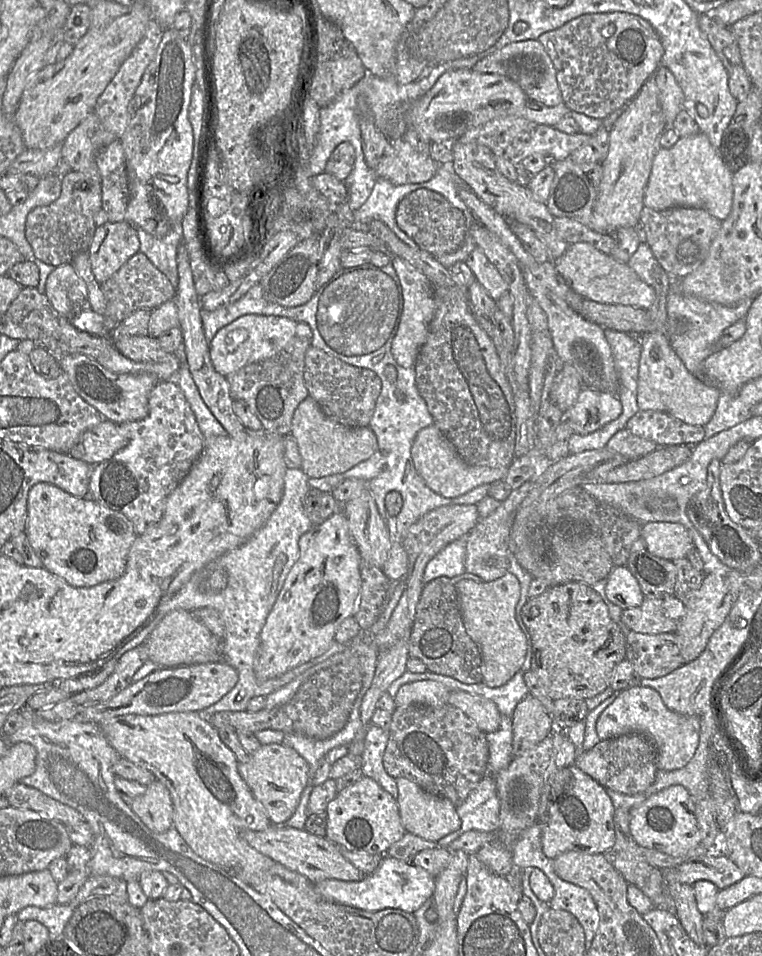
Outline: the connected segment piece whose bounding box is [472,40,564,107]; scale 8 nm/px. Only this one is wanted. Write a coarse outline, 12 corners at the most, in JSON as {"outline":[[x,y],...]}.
{"outline":[[538,40],[507,44],[472,70],[510,78],[529,99],[564,102]]}

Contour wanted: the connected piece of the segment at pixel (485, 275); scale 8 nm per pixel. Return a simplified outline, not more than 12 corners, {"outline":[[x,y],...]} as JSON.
{"outline":[[480,248],[464,263],[494,300],[508,282]]}

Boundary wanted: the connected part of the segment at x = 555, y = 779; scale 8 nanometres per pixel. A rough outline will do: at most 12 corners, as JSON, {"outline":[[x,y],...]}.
{"outline":[[550,762],[538,813],[544,854],[605,854],[606,789]]}

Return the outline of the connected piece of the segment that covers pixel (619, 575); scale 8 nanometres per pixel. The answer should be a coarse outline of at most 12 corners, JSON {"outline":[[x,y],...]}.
{"outline":[[627,566],[612,569],[607,599],[623,610],[644,601]]}

